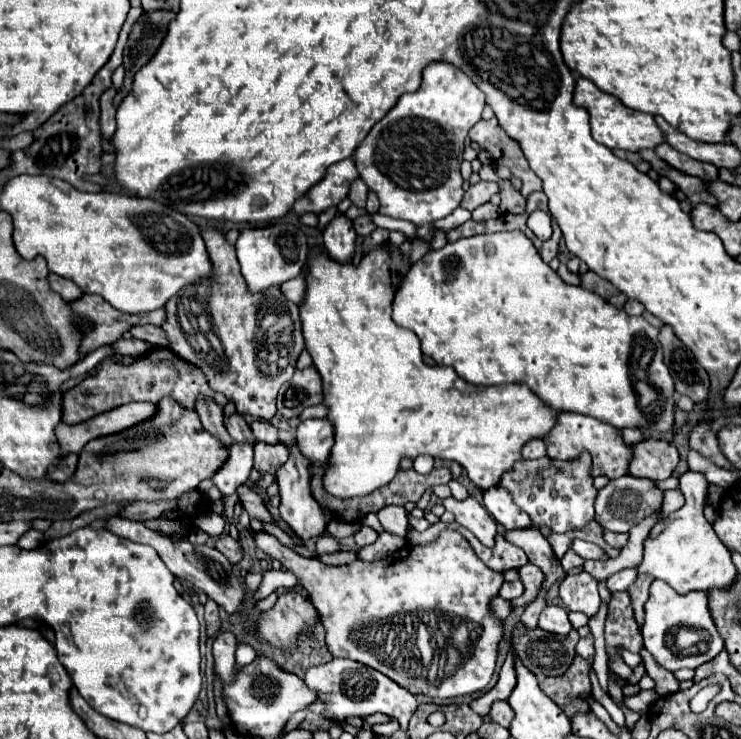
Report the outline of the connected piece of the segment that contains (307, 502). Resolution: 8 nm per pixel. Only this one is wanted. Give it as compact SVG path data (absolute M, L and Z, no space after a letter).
M293 447L289 451L289 461L281 467L281 471L277 471L277 483L279 483L279 497L281 497L281 505L279 505L279 513L281 513L281 519L293 529L293 533L301 539L301 541L309 541L311 537L315 535L321 535L325 531L325 517L321 513L321 507L319 503L313 499L311 495L311 487L309 487L309 481L311 481L311 471L309 471L309 461L303 459L303 455L299 453L297 447Z

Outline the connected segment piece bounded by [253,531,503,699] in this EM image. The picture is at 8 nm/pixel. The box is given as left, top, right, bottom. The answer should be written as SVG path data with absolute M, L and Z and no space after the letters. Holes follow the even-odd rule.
M253 531L253 541L265 555L281 561L281 565L287 567L305 587L311 603L321 615L327 631L327 647L333 657L361 661L363 665L385 673L407 691L435 699L471 695L487 687L491 681L497 643L501 641L503 631L501 621L489 613L489 599L499 593L503 573L489 571L489 567L473 555L473 549L461 533L445 531L445 535L439 535L429 545L407 545L373 563L355 561L351 565L337 567L325 565L317 557L303 557L265 531ZM425 611L441 611L481 625L471 657L467 657L449 677L431 679L421 667L413 637L417 633L415 617L421 617Z

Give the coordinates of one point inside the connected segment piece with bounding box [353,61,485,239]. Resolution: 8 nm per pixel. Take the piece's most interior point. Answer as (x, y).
(411, 159)

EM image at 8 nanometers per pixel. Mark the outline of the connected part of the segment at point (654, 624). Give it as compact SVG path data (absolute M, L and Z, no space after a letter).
M653 581L651 595L645 603L643 647L667 671L697 669L699 665L713 659L723 649L723 639L709 619L707 593L691 591L687 595L677 595L677 591L673 591L663 581Z

